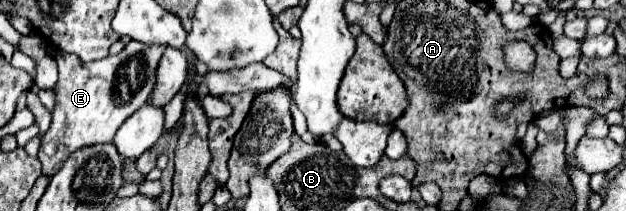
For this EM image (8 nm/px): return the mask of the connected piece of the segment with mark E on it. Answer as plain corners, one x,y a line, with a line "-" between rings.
131,40
117,56
107,56
95,62
83,62
75,54
57,52
59,82
55,92
59,96
51,128
41,136
39,160
43,174
53,176
57,168
81,146
111,142
117,128
139,110
157,82
157,66
167,50
167,44
143,44

